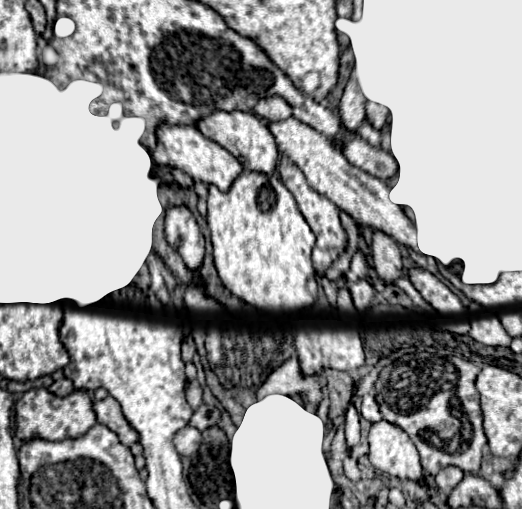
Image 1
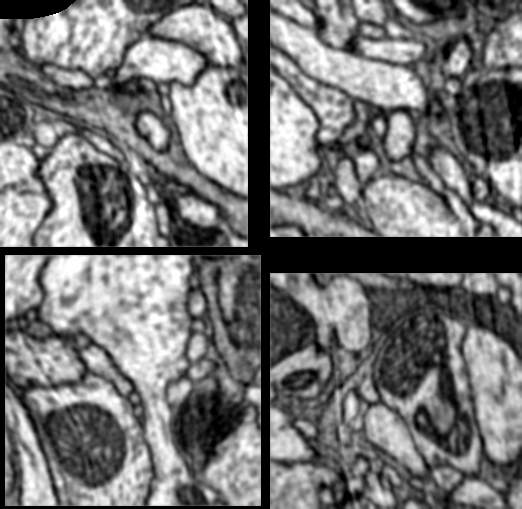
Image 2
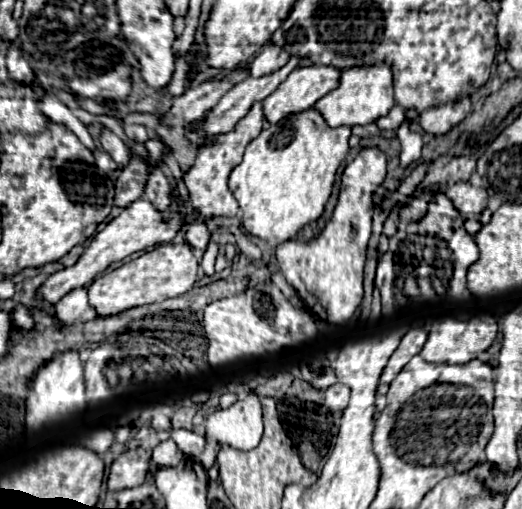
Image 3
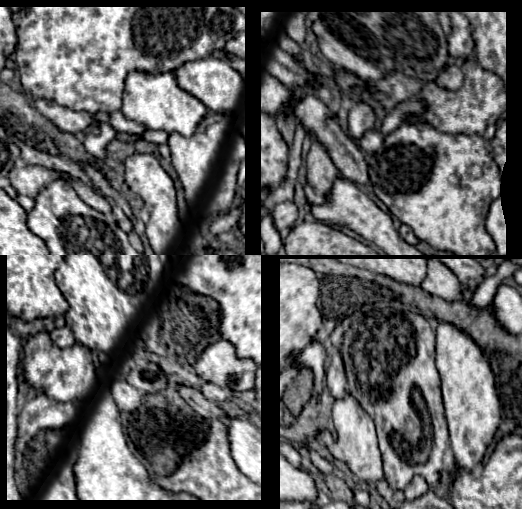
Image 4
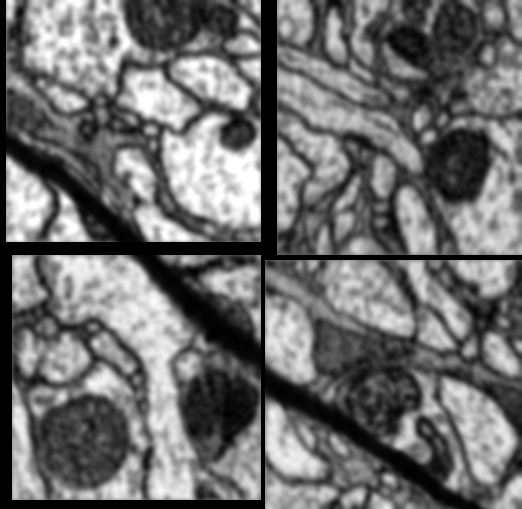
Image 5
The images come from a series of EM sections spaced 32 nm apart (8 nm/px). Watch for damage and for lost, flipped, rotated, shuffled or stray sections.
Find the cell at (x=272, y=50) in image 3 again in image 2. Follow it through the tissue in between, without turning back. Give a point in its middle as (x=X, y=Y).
(x=227, y=4)

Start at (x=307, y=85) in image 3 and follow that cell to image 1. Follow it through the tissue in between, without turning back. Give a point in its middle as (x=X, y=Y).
(x=238, y=133)

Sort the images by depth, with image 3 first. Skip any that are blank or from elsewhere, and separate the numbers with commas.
3, 4, 5, 1, 2

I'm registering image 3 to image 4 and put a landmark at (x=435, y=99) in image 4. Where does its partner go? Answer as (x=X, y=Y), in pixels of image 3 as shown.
(x=35, y=95)

